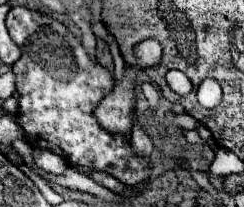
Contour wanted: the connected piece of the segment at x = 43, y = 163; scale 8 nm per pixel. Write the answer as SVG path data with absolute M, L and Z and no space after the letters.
M33 149L33 161L39 169L45 169L49 173L63 173L67 169L67 163L63 157L45 149Z

